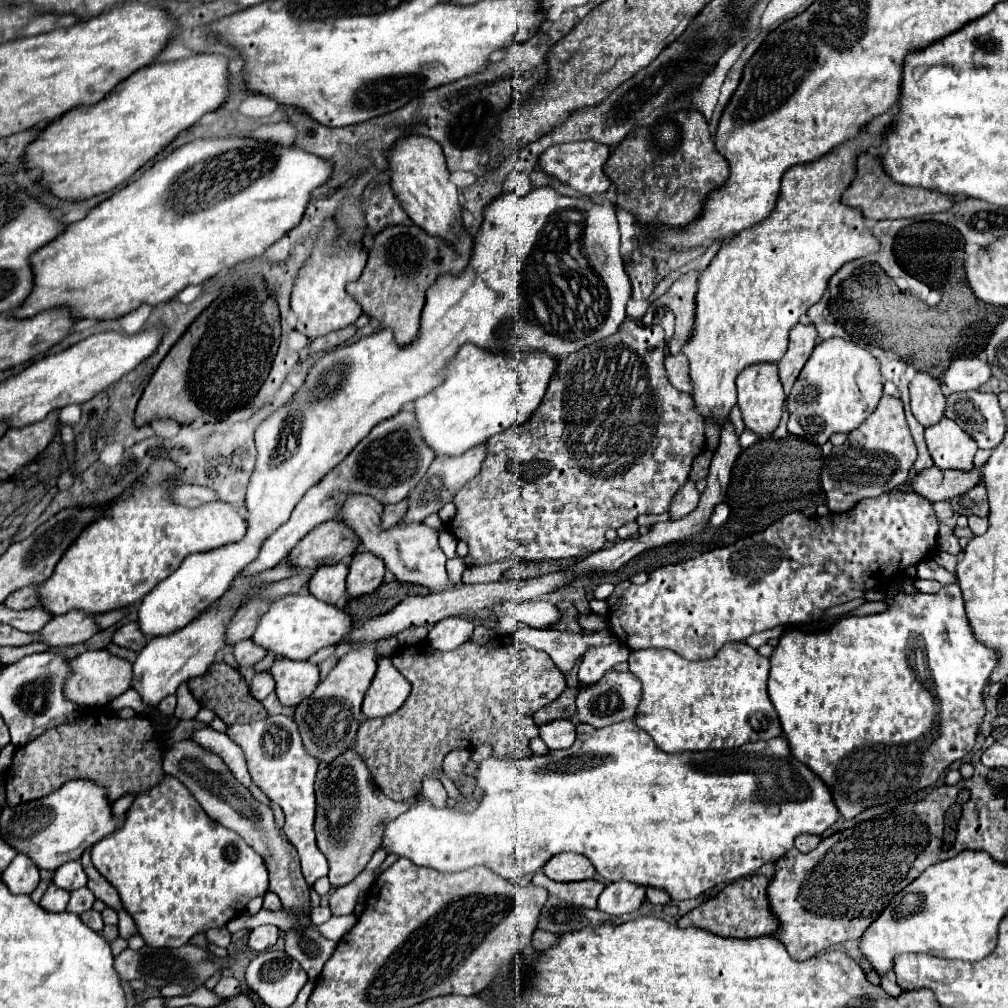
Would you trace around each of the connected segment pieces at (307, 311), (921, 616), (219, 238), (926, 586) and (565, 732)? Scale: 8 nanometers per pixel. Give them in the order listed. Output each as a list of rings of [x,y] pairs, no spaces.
[[[325,224],[321,236],[317,238],[317,248],[313,248],[311,260],[307,260],[297,274],[293,292],[291,292],[291,310],[297,314],[295,330],[305,334],[309,340],[325,336],[327,332],[345,328],[353,324],[361,316],[361,306],[353,296],[347,294],[345,284],[357,280],[367,262],[365,248],[357,244],[333,244],[333,236],[337,236],[337,228],[333,224]]]
[[[957,584],[943,586],[937,594],[895,594],[889,600],[889,608],[879,614],[869,614],[869,616],[859,616],[859,618],[841,618],[833,626],[819,630],[819,632],[801,632],[801,630],[787,630],[781,638],[779,644],[775,646],[773,654],[769,656],[771,670],[769,670],[769,682],[767,682],[767,692],[769,698],[779,714],[783,734],[787,736],[791,744],[793,756],[807,764],[829,788],[833,794],[833,800],[841,812],[843,818],[853,818],[861,814],[863,810],[879,804],[887,804],[891,800],[899,800],[909,796],[911,792],[929,788],[947,768],[951,762],[961,760],[967,752],[973,750],[975,746],[975,736],[977,736],[977,726],[981,724],[985,716],[985,706],[983,706],[983,688],[997,666],[997,656],[995,652],[981,646],[969,628],[969,620],[965,616],[963,608],[963,596]]]
[[[251,138],[193,140],[157,160],[139,180],[129,182],[97,204],[83,220],[69,224],[65,236],[57,236],[41,252],[33,252],[33,292],[11,316],[35,316],[45,308],[69,304],[79,320],[113,320],[137,310],[141,304],[157,306],[167,302],[183,288],[203,284],[223,268],[261,256],[301,222],[311,190],[325,184],[329,176],[331,164],[295,146],[259,144]]]
[[[915,578],[915,580],[913,580],[913,588],[917,588],[917,592],[937,592],[937,590],[941,588],[941,584],[935,582],[935,580]]]
[[[553,720],[543,724],[539,730],[541,730],[541,740],[551,750],[565,750],[575,742],[575,726],[571,720]]]

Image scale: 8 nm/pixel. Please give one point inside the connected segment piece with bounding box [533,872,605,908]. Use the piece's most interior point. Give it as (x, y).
(585, 893)

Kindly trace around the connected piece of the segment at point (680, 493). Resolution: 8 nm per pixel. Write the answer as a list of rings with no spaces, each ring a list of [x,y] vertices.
[[[687,480],[679,490],[677,490],[677,496],[673,496],[673,502],[671,502],[671,508],[669,508],[669,514],[671,514],[671,520],[679,520],[683,516],[687,516],[689,512],[693,512],[699,504],[699,490],[695,486],[693,480]]]

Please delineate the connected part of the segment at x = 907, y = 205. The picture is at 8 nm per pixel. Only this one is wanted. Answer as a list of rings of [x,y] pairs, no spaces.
[[[861,154],[857,160],[857,178],[843,194],[843,200],[847,206],[857,206],[863,210],[865,218],[869,220],[887,220],[887,218],[913,218],[915,214],[933,214],[933,212],[945,212],[953,208],[955,198],[953,196],[941,196],[941,192],[929,192],[925,188],[909,188],[905,184],[897,184],[885,174],[881,156],[873,154]]]

